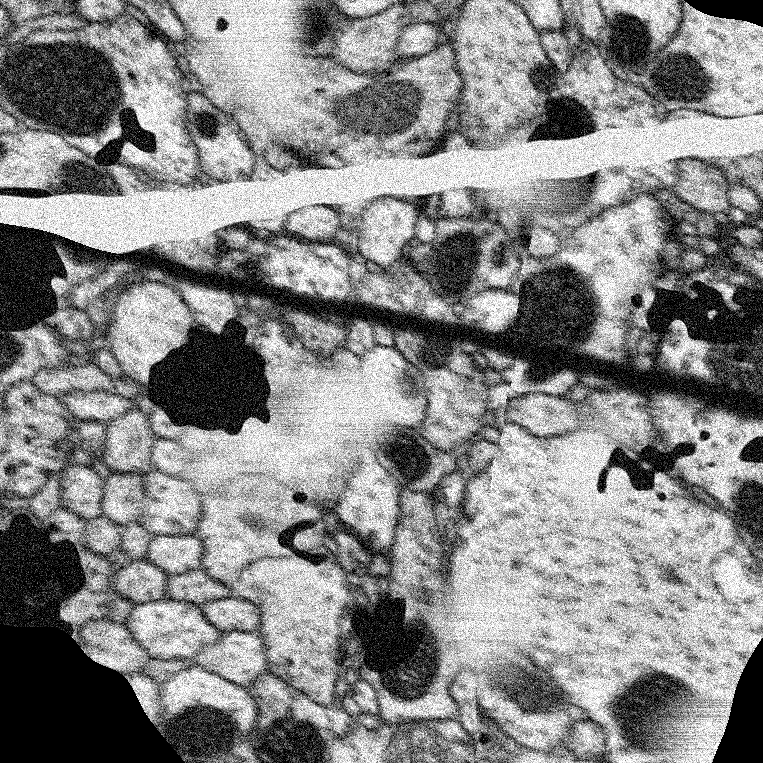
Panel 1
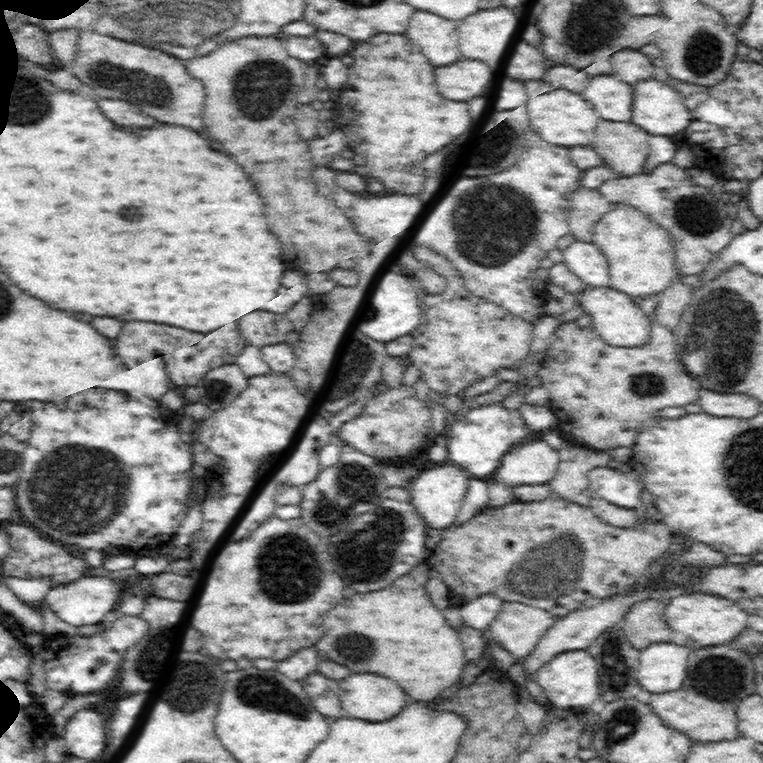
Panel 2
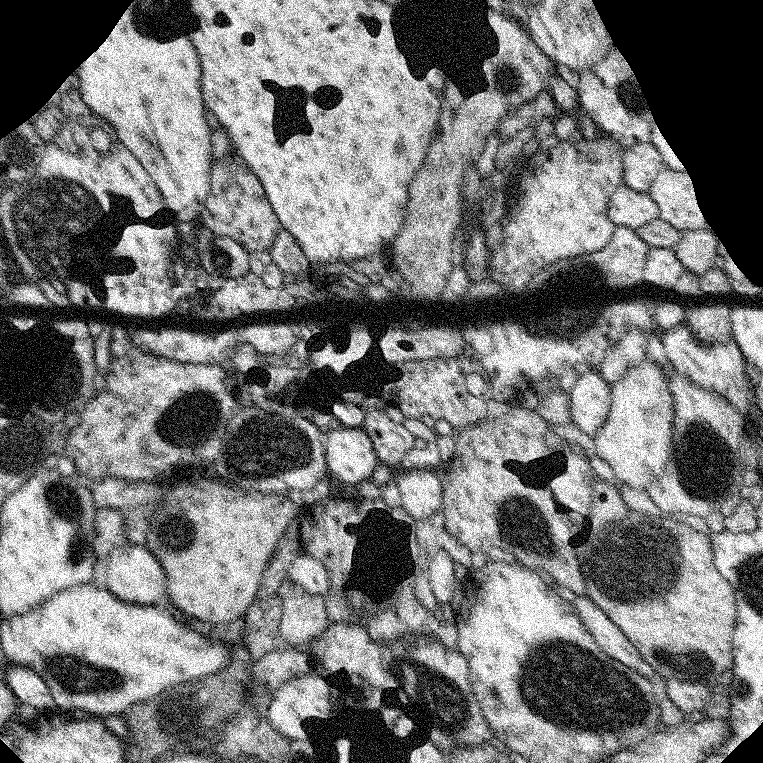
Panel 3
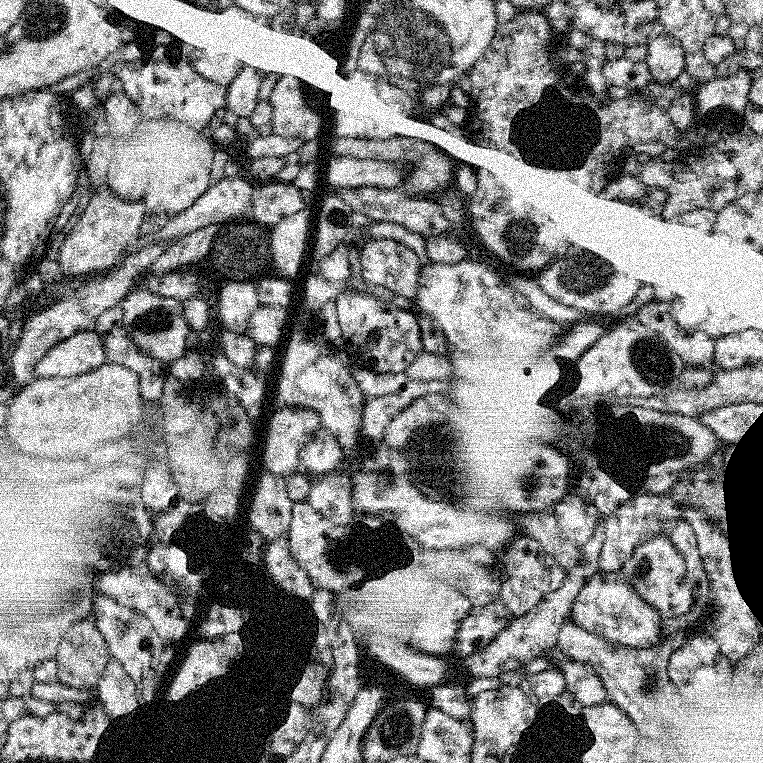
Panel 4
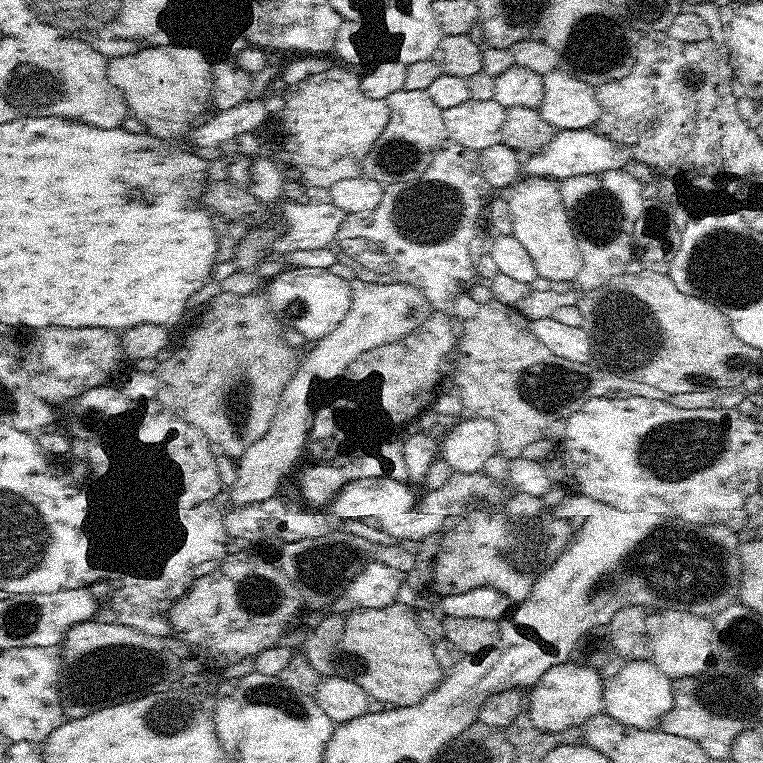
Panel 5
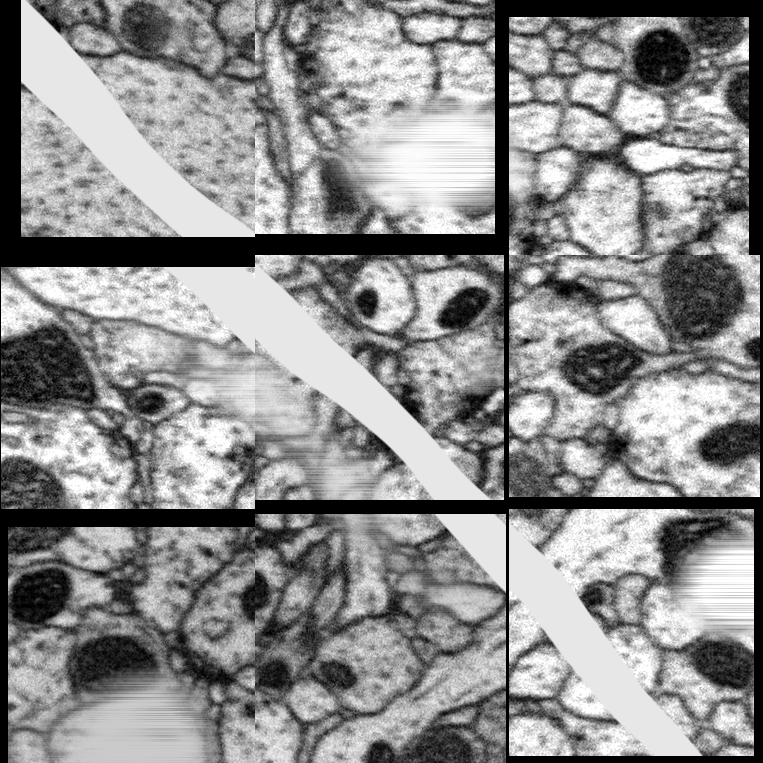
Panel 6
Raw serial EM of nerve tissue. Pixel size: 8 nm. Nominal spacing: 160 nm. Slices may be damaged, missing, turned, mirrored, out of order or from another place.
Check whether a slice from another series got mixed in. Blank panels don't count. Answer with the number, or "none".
4

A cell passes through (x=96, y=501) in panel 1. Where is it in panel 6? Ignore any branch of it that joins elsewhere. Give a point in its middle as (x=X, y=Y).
(x=638, y=113)

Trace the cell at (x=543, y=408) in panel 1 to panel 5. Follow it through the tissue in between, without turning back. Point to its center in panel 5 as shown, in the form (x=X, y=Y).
(x=145, y=341)

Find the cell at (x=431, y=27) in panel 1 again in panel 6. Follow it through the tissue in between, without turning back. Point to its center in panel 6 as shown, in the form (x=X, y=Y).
(x=473, y=605)

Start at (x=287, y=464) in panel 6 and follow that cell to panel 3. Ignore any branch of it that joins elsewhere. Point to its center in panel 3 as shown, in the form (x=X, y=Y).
(x=444, y=339)

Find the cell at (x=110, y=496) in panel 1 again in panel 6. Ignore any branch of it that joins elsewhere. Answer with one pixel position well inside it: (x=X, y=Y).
(x=597, y=90)

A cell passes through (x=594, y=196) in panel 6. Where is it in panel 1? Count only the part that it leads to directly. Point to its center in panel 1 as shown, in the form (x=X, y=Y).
(x=150, y=322)

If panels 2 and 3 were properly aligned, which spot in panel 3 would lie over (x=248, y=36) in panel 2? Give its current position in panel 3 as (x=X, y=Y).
(x=529, y=38)

